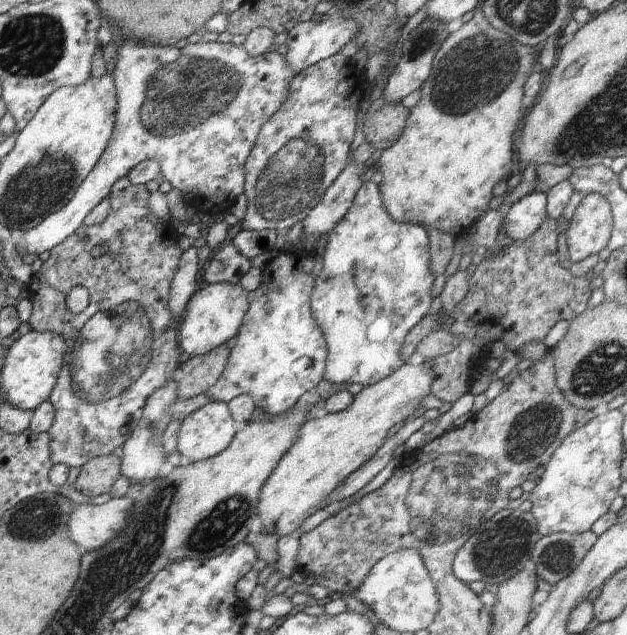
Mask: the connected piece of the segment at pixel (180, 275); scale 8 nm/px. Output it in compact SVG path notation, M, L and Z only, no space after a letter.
M192 246L181 254L181 257L178 259L178 268L171 280L167 307L169 307L170 312L178 319L178 325L184 316L188 301L198 290L197 275L199 275L197 248Z

